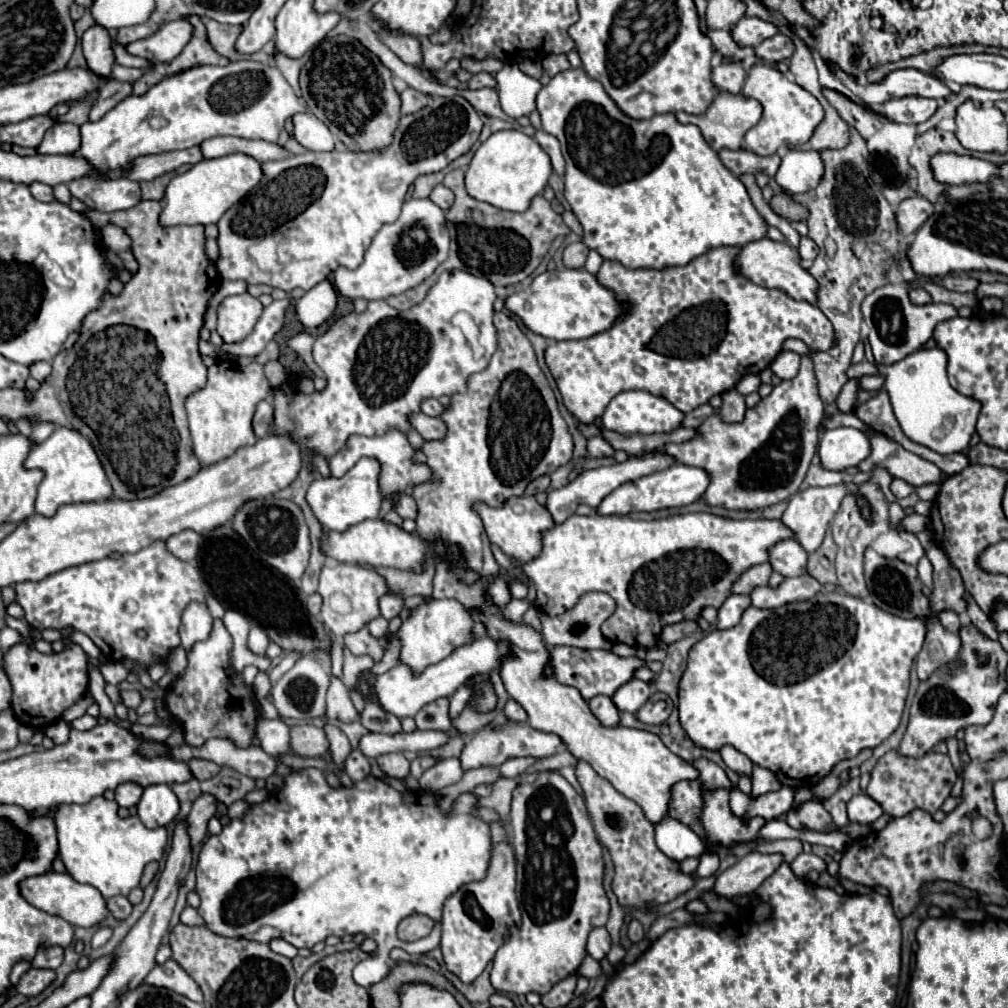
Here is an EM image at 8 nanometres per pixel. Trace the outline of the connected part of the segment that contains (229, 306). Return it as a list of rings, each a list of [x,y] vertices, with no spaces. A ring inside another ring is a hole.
[[[251,294],[229,296],[217,306],[217,332],[227,344],[243,342],[255,328],[257,318],[261,316],[261,302]]]

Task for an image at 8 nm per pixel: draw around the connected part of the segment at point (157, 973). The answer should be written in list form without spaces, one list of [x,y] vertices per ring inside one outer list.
[[[167,960],[165,964],[157,964],[147,974],[145,982],[153,984],[153,986],[169,988],[181,996],[187,996],[193,1002],[203,1002],[203,992],[199,988],[199,984],[175,960]]]

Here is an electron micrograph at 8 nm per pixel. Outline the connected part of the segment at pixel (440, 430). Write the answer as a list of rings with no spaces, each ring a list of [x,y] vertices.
[[[421,412],[411,416],[411,424],[425,440],[443,440],[447,434],[447,426],[441,418],[429,418]]]

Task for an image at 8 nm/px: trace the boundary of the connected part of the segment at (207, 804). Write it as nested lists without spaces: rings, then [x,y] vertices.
[[[201,794],[193,802],[193,808],[191,808],[189,816],[187,816],[191,846],[199,844],[207,836],[207,822],[213,818],[215,808],[217,808],[217,798],[213,798],[211,794]]]

